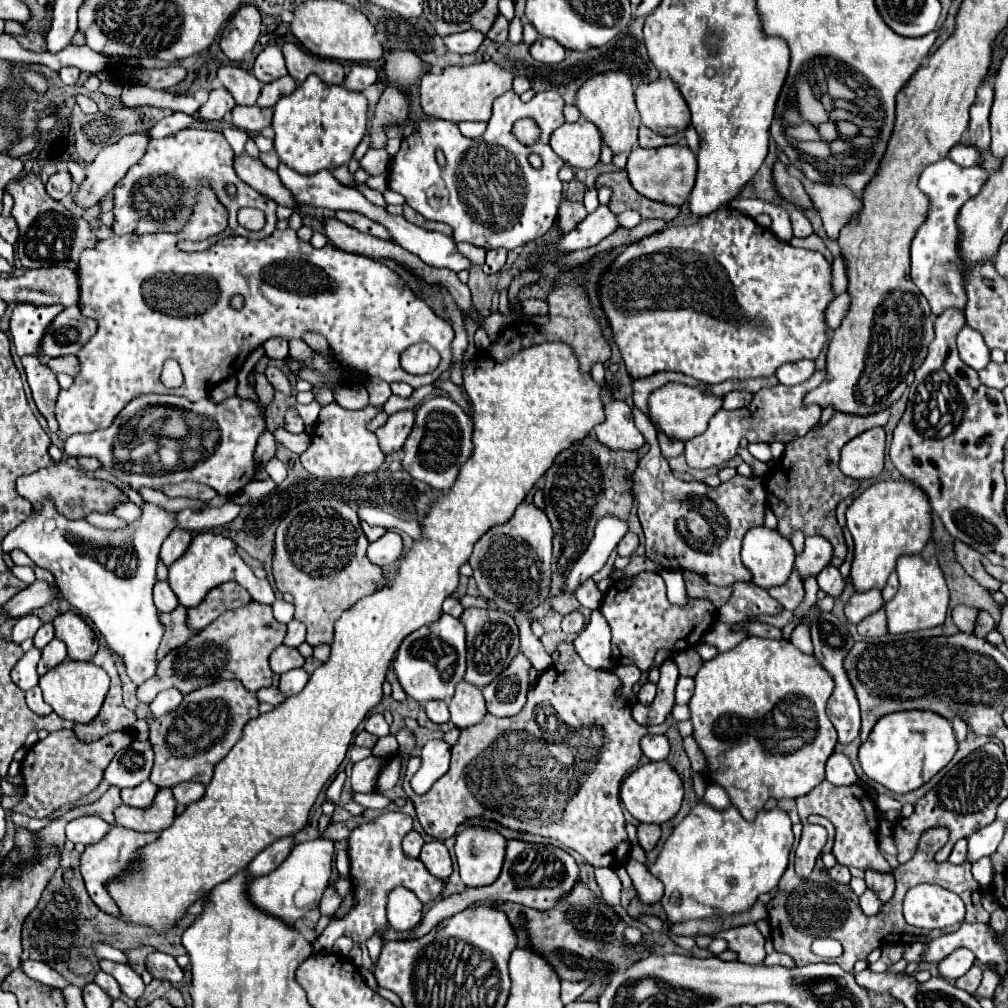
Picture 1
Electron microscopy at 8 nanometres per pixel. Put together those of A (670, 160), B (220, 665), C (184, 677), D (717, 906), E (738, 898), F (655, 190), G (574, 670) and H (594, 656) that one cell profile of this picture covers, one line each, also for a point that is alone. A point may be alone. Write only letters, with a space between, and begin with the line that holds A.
A F
B C
D E
G
H

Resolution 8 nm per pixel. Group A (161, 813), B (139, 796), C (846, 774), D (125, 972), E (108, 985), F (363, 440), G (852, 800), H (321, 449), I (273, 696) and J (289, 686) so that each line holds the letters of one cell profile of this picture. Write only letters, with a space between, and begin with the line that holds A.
A
B
C
D
E
F H
G
I
J

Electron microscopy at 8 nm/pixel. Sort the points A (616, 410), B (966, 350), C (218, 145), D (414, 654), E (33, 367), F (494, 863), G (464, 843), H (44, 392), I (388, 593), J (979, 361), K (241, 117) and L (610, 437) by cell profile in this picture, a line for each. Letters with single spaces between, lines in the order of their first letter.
A L
B J
C
D
E H
F G
I
K

